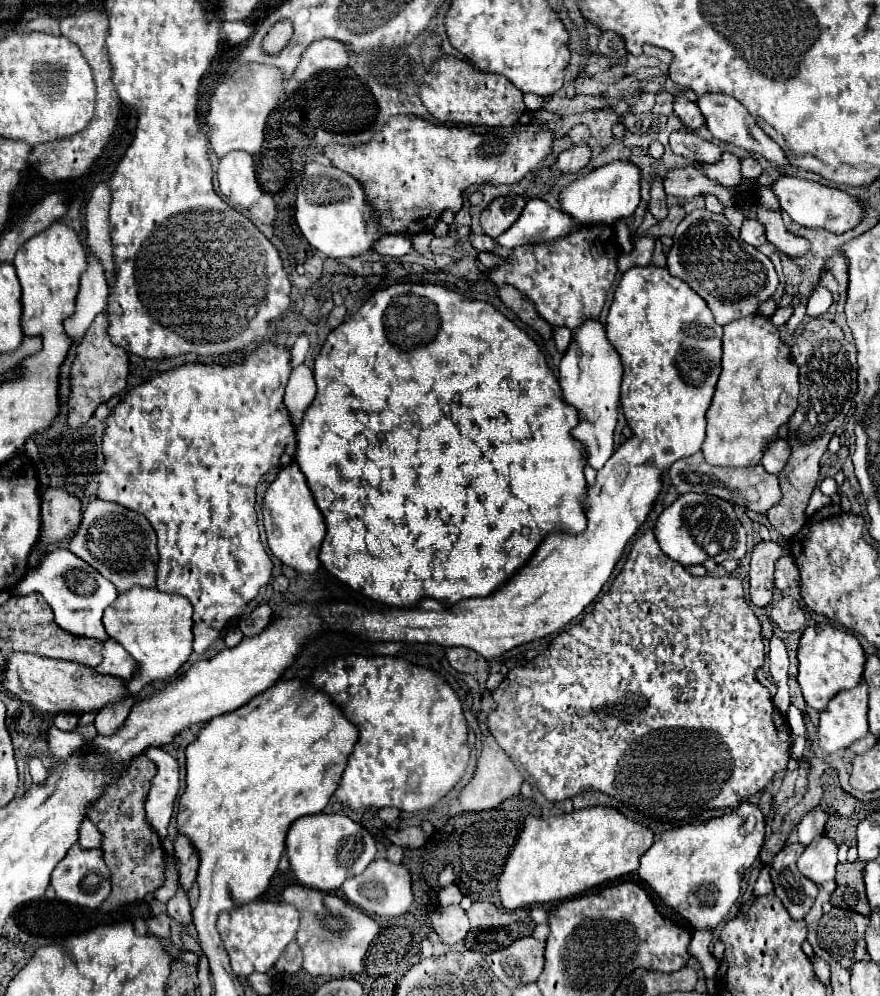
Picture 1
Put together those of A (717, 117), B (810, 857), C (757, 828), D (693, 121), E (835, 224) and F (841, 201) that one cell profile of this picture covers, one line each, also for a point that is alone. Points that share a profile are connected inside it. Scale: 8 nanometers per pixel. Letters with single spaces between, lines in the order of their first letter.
A
B
C
D
E F

